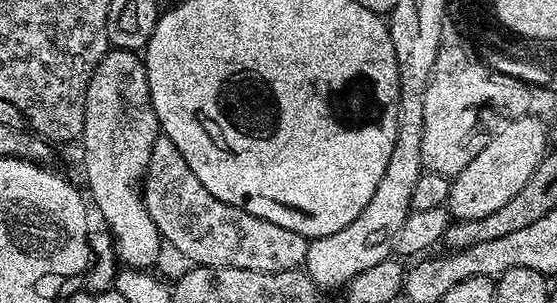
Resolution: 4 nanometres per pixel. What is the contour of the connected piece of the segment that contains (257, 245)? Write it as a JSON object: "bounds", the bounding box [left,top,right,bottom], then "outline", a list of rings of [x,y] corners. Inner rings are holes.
{"bounds":[142,136,309,271],"outline":[[[166,136],[156,138],[150,151],[150,163],[144,173],[142,182],[144,206],[154,219],[161,238],[168,241],[193,266],[209,265],[215,269],[241,269],[242,271],[290,271],[303,266],[308,250],[309,238],[298,235],[298,231],[289,231],[287,227],[278,227],[278,223],[270,223],[266,219],[258,219],[258,215],[250,215],[230,203],[222,203],[222,199],[214,199],[202,183],[198,183],[198,175],[190,171],[190,163],[182,159],[182,151],[170,143]]]}

